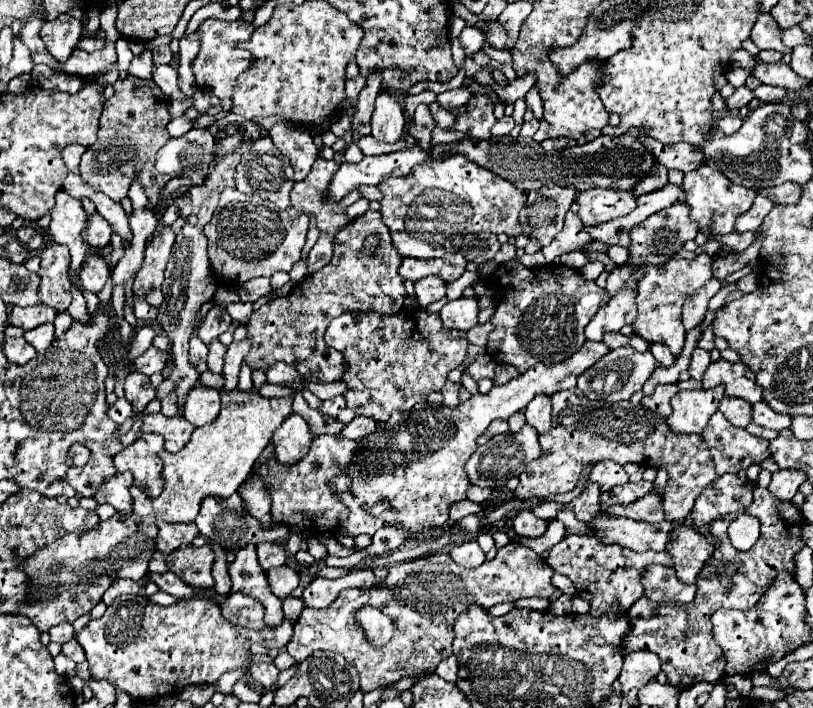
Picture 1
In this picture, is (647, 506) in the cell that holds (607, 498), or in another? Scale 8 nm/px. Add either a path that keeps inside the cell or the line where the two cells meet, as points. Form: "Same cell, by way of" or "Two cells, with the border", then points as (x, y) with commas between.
Two cells, with the border (604, 508), (607, 506), (612, 506), (613, 504), (620, 504), (626, 506), (630, 503), (635, 503), (638, 499), (645, 497), (649, 492), (655, 490)

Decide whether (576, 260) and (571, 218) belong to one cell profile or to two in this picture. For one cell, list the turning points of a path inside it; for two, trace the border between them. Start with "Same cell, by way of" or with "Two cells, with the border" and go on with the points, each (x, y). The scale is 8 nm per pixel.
Two cells, with the border (555, 264), (555, 260), (560, 255), (571, 252), (586, 254), (589, 262)

